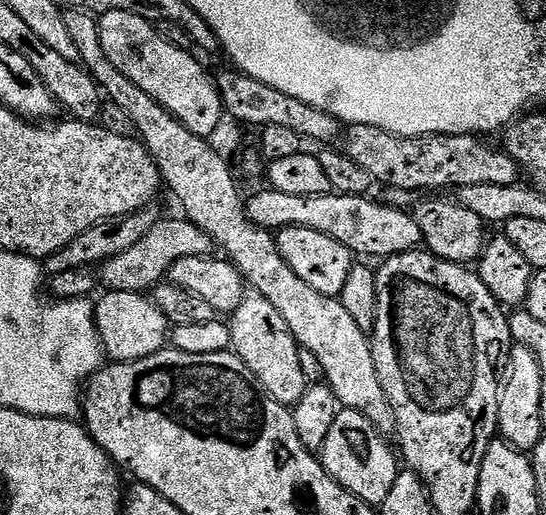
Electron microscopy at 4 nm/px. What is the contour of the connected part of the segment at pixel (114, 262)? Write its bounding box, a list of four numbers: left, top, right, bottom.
[99,219,215,294]

